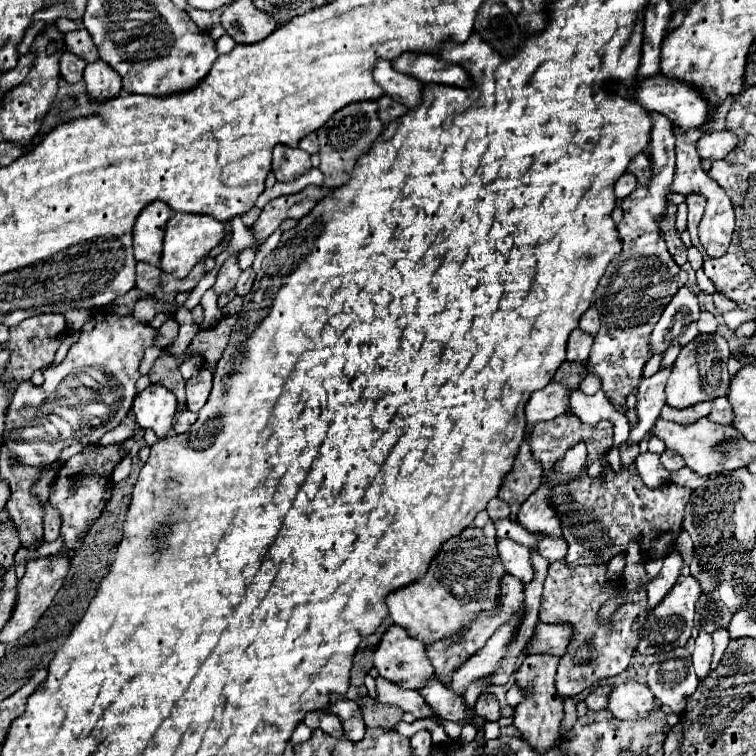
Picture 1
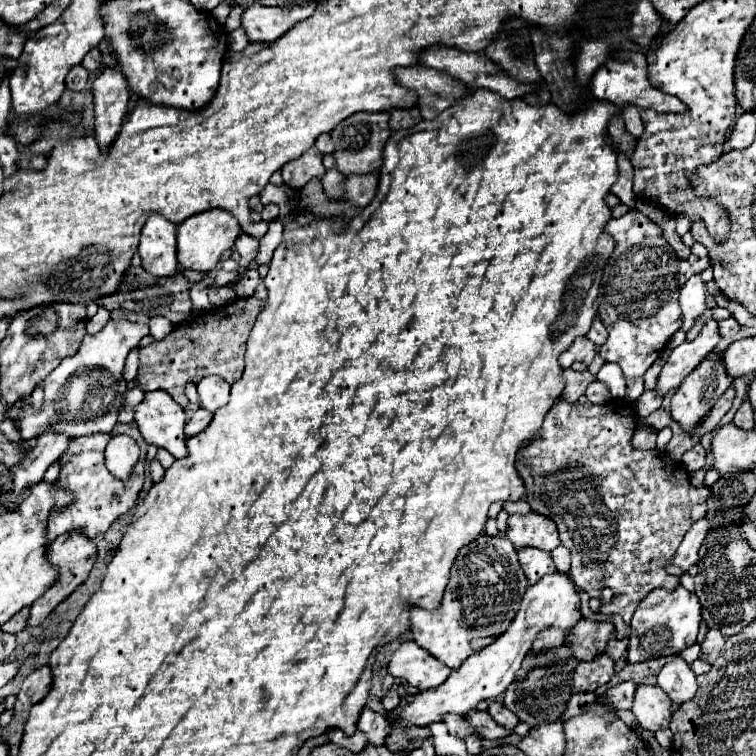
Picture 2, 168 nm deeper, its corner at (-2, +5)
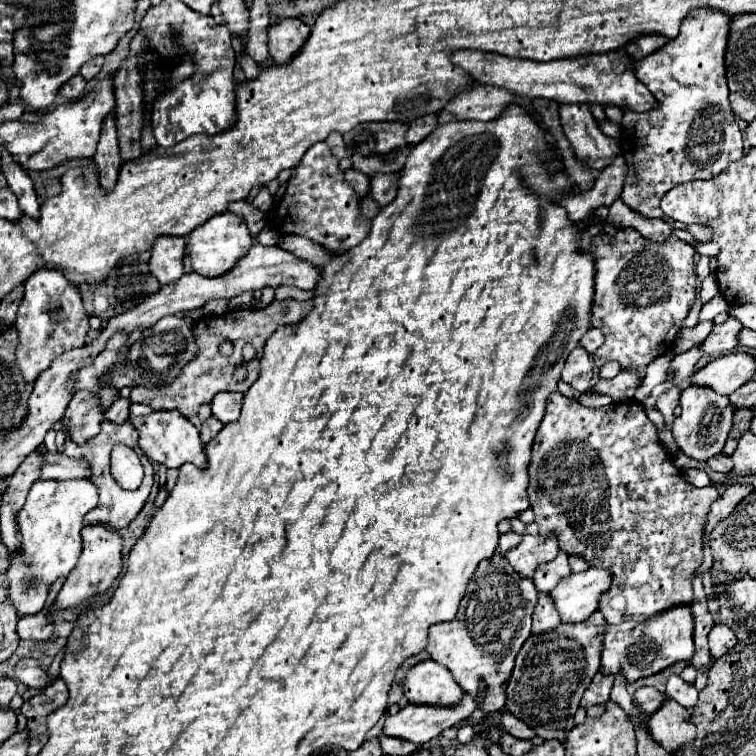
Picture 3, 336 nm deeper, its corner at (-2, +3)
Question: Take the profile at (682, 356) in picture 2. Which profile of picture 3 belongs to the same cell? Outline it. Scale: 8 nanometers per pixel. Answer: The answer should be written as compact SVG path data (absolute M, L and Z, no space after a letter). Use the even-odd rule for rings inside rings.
M728 316L728 320L720 326L714 326L710 336L700 342L700 352L704 356L716 356L722 352L732 352L738 344L736 344L736 332L740 332L740 322L736 322L736 318Z

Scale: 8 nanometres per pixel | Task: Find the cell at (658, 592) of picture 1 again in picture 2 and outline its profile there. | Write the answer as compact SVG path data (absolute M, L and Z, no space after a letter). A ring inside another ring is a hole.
M700 518L698 522L694 522L692 528L688 530L688 534L684 536L684 540L682 540L682 544L680 544L680 548L678 548L672 564L680 566L684 570L688 570L690 566L694 566L700 560L698 558L698 550L700 550L700 546L702 546L702 542L704 542L704 538L706 538L706 534L708 534L710 528L712 528L712 524L706 518Z

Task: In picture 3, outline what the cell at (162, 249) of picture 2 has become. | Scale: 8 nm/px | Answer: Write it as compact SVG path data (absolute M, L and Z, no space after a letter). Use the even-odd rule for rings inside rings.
M158 236L150 248L148 268L152 276L158 278L160 284L170 284L184 274L182 258L184 258L184 238Z

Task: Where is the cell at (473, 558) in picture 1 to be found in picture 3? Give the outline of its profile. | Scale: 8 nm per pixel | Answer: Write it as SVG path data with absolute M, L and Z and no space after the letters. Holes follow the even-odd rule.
M494 552L490 558L482 560L476 566L474 578L468 582L466 594L460 600L456 618L452 622L438 622L438 624L432 624L428 628L428 646L426 646L428 654L432 656L432 660L450 668L454 680L460 684L462 690L476 694L478 692L478 682L480 680L486 682L488 692L484 696L484 700L480 702L480 708L484 712L498 712L506 702L504 684L508 682L508 676L514 668L514 658L516 658L520 646L530 636L530 622L532 622L532 612L534 612L536 602L538 602L538 590L532 584L532 580L518 574L510 566L506 556Z

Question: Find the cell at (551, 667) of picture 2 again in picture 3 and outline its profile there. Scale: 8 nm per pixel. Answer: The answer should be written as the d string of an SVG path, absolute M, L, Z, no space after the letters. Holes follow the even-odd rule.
M594 612L588 620L580 624L564 624L550 632L530 636L520 648L516 656L516 666L506 684L506 710L518 716L520 720L524 720L536 732L536 736L558 738L560 742L564 742L566 730L574 726L574 714L578 710L582 692L592 682L592 674L596 674L600 668L600 640L604 634L602 624L606 624L604 616L600 612Z

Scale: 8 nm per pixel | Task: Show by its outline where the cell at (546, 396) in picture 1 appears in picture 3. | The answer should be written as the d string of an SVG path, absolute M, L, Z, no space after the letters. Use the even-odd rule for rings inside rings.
M620 370L620 374L614 376L612 380L598 380L590 388L590 392L610 396L614 402L626 402L626 400L632 400L636 384L638 384L636 374L632 374L628 370Z

